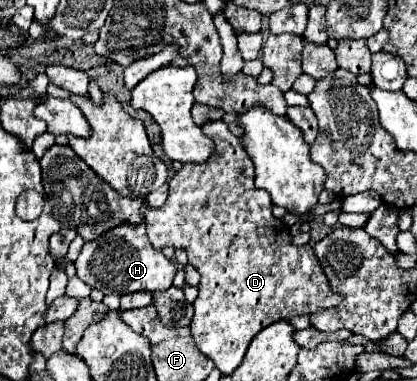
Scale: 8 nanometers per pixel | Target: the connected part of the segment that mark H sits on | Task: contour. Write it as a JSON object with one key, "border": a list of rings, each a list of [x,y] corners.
{"border":[[[140,221],[138,225],[122,223],[94,241],[86,241],[74,265],[78,277],[92,289],[100,289],[104,295],[166,291],[176,275],[176,265],[162,251],[154,249],[152,243],[148,241],[144,221]]]}

